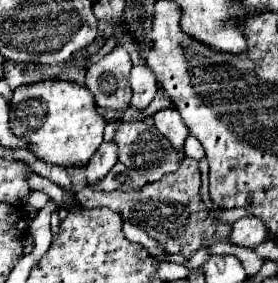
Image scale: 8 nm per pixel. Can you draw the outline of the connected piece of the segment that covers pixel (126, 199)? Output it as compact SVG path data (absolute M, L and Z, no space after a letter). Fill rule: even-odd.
M184 161L180 169L176 171L176 179L160 179L156 183L148 183L138 191L96 191L96 189L82 189L76 193L78 203L92 209L92 207L108 207L124 221L130 221L132 225L144 229L152 239L156 239L168 253L180 253L182 257L190 257L192 251L214 245L220 241L230 241L232 227L224 223L212 221L208 215L204 215L204 203L200 199L200 179L198 179L198 163L196 161ZM174 193L174 195L172 195ZM174 199L174 205L172 205Z

